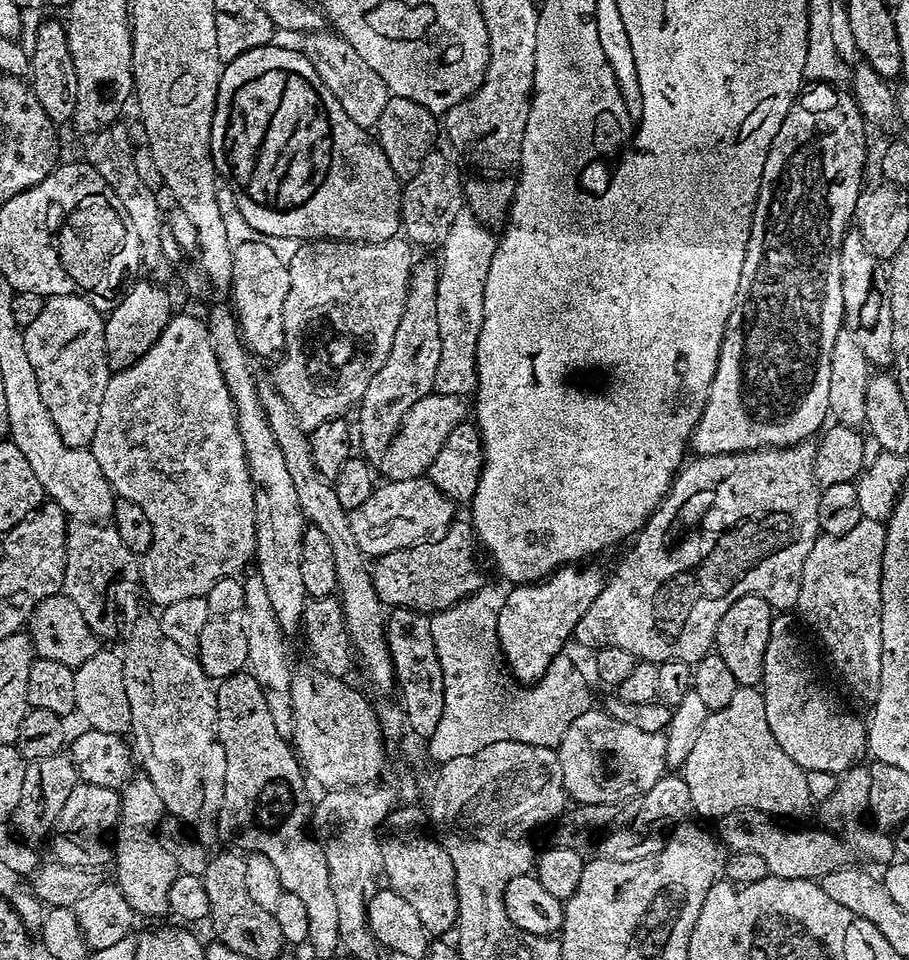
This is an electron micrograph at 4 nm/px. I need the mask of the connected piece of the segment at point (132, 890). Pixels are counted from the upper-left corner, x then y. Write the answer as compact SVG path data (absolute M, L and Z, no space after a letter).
M142 782L128 800L114 834L115 887L137 917L160 916L169 911L170 890L178 877L175 855L156 837L155 828L166 816L165 806L150 783Z

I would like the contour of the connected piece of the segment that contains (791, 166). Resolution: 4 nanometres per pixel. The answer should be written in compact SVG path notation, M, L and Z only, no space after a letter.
M817 83L815 86L809 87L807 90L801 91L798 102L792 105L791 110L786 114L786 118L782 122L782 126L778 130L778 134L774 134L774 142L770 146L770 150L766 154L766 166L762 166L762 186L758 190L758 198L756 199L756 209L752 215L752 229L750 230L750 238L748 239L748 249L746 250L746 262L742 262L742 278L738 282L738 294L736 295L736 305L732 308L730 318L726 322L726 330L722 338L722 346L718 354L718 366L714 370L714 378L710 382L710 394L706 406L702 410L702 418L696 423L696 428L692 432L690 448L697 457L702 456L722 456L730 455L732 452L751 452L757 448L778 448L781 446L791 446L794 444L803 444L811 441L825 427L826 421L829 419L828 403L830 402L830 350L834 350L834 338L838 338L838 334L842 331L844 323L844 307L842 306L842 266L840 265L840 243L844 237L844 233L848 231L853 223L854 217L860 207L862 199L862 191L860 187L864 184L864 163L868 160L868 136L864 133L866 121L864 115L858 110L855 100L847 91L841 90L839 87L830 84Z

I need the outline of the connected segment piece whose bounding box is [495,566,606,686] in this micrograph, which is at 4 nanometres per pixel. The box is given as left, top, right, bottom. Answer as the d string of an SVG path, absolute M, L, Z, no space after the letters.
M568 566L557 571L554 580L513 587L508 601L495 613L500 651L504 653L509 672L521 685L535 685L549 675L556 657L565 651L564 643L571 636L573 639L584 615L602 594L606 576L596 568L584 567L588 566Z

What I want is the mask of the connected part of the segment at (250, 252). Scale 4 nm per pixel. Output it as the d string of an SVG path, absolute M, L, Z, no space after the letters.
M260 242L260 243L264 244L244 244L241 246L241 248L239 245L239 247L235 249L234 259L236 261L236 273L233 274L232 276L232 287L230 289L230 294L231 295L233 294L234 300L236 302L236 304L234 303L234 311L238 317L238 323L240 325L240 331L245 345L247 345L247 347L251 349L251 351L255 353L255 355L257 352L257 354L260 356L272 356L275 354L275 352L277 352L277 354L284 352L284 307L286 306L288 295L291 292L290 274L292 273L292 269L291 267L289 267L287 263L284 265L283 258L280 257L279 254L276 253L275 250L271 248L271 246L273 247L271 243L268 242Z

